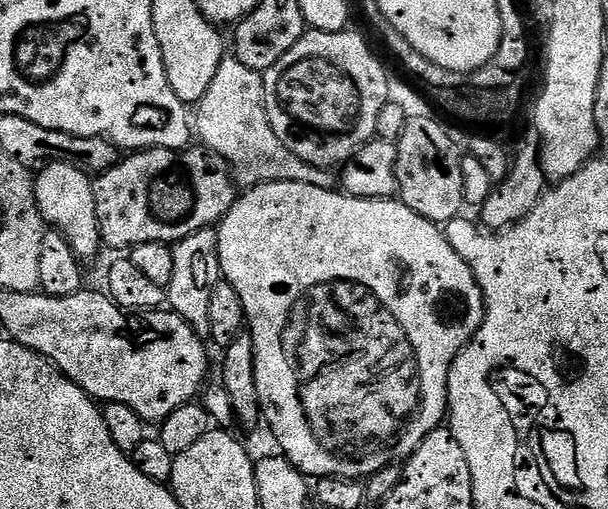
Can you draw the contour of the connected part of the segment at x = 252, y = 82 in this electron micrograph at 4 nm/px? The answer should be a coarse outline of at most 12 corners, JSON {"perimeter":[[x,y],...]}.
{"perimeter":[[223,57],[196,134],[243,187],[333,190],[272,132],[262,74]]}

